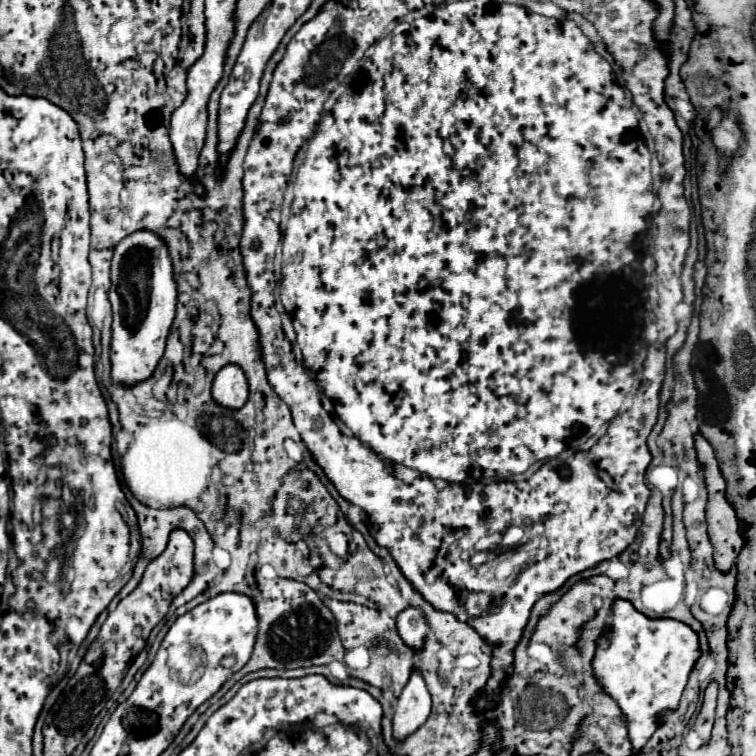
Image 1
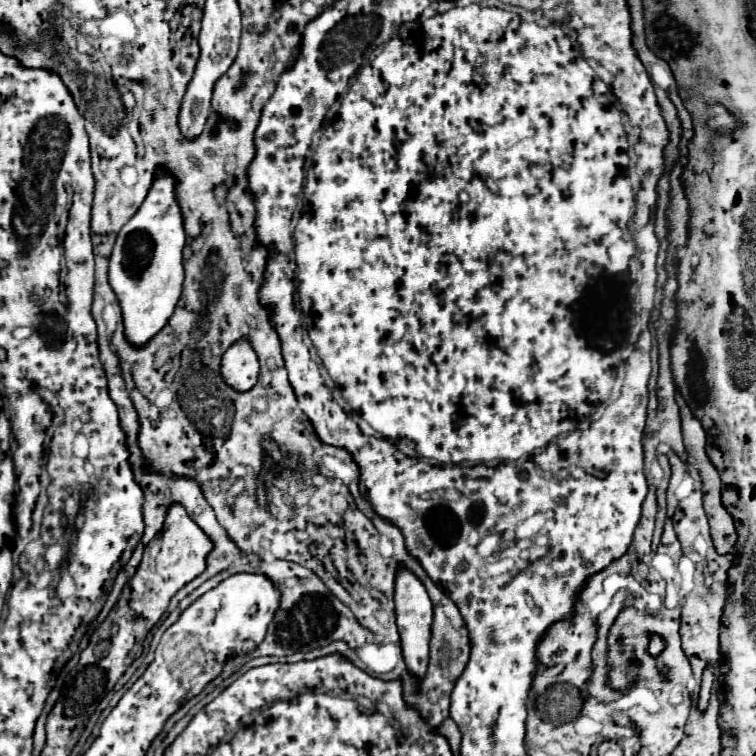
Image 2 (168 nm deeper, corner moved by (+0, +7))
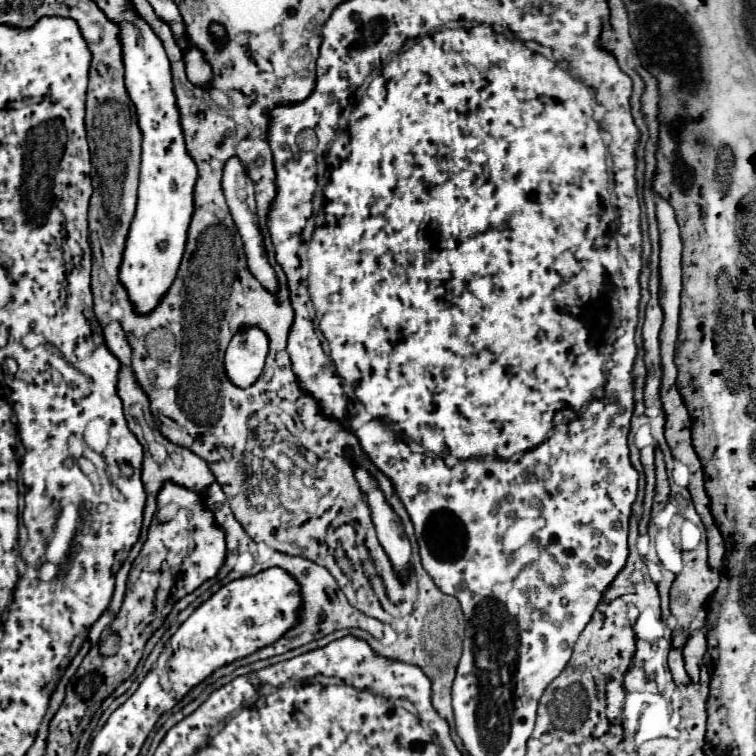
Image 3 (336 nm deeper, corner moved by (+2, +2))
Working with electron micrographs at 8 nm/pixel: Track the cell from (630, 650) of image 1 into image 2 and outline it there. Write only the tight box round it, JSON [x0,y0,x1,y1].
[647,634,665,658]

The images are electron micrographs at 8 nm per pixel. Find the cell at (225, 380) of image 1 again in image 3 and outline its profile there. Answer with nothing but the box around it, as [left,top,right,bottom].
[225,327,269,387]

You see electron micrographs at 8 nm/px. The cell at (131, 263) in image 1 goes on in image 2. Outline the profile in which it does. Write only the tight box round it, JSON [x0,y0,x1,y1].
[109,170,185,348]

